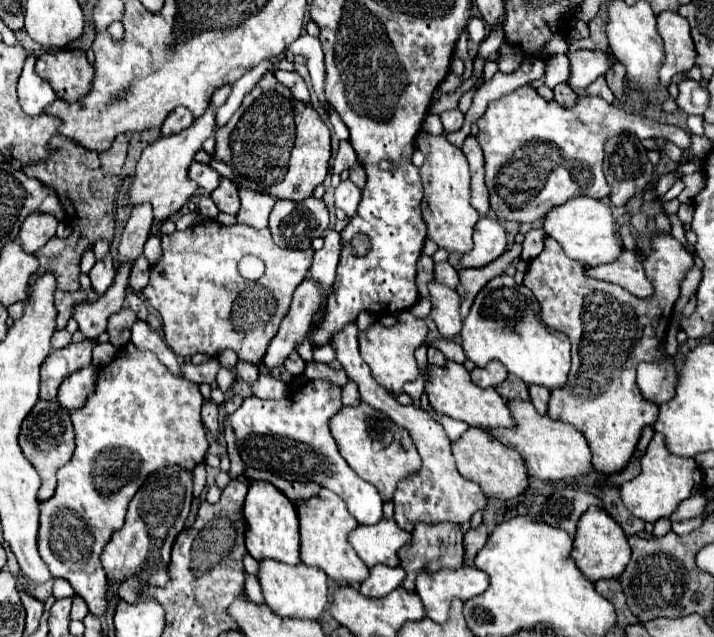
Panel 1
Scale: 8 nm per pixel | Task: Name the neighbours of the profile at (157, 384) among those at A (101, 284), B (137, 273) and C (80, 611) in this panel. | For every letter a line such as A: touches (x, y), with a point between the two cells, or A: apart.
A: apart
B: apart
C: touches (84, 601)

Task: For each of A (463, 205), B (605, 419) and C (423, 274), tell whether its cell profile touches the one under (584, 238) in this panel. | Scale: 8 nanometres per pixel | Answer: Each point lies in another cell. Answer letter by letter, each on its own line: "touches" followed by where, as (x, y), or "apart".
A: apart
B: touches (566, 253)
C: apart

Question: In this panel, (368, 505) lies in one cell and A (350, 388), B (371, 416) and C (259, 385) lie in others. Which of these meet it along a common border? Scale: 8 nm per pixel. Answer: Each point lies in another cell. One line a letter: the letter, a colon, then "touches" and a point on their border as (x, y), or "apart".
A: touches (341, 396)
B: touches (346, 460)
C: touches (269, 399)

